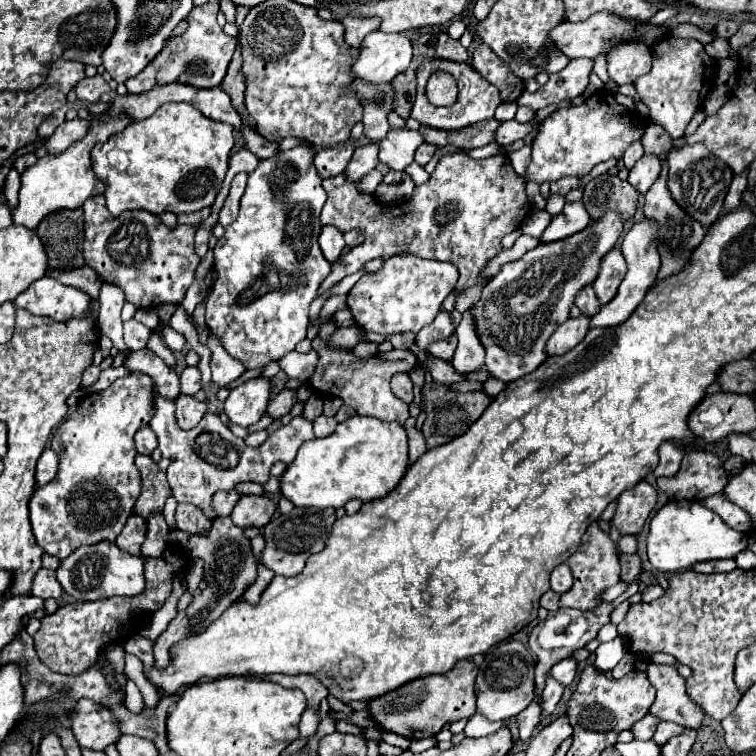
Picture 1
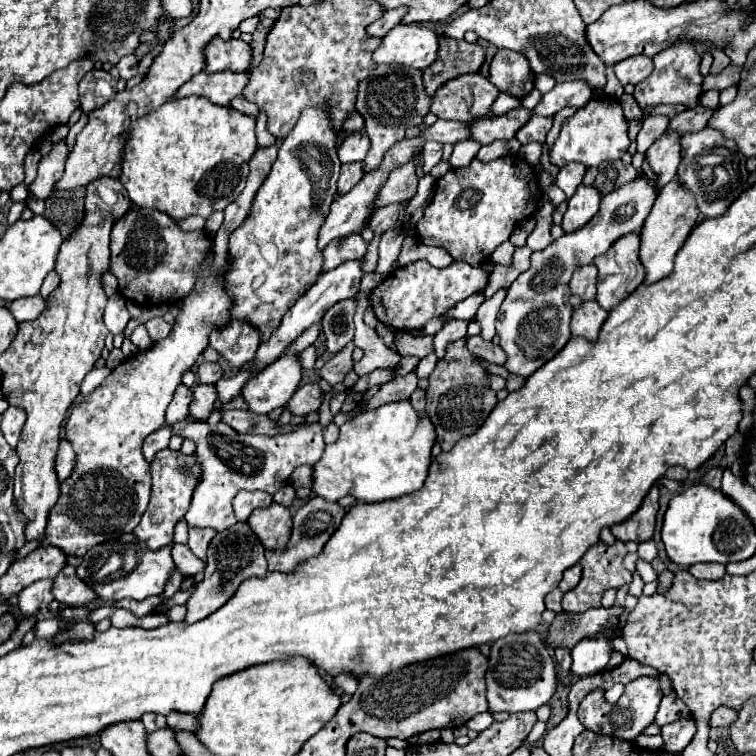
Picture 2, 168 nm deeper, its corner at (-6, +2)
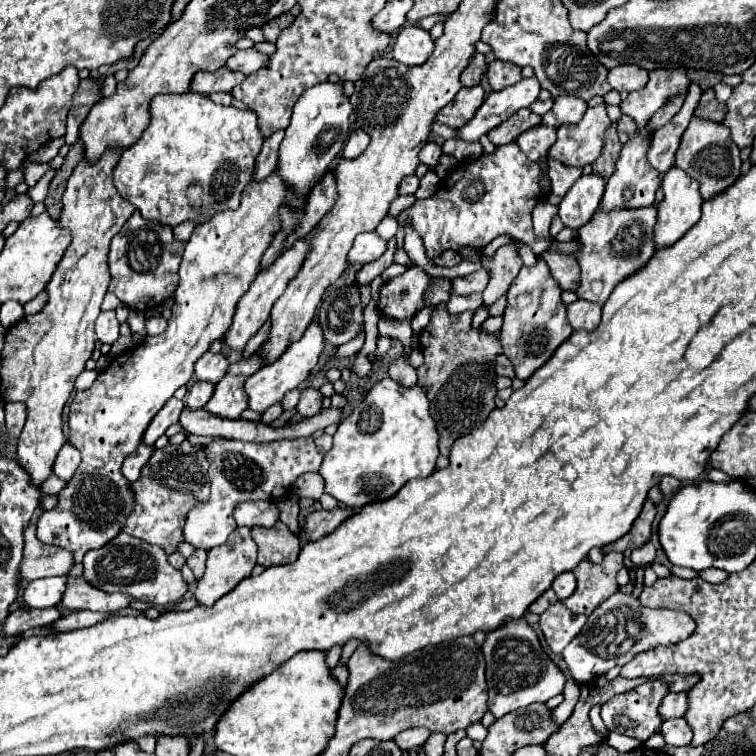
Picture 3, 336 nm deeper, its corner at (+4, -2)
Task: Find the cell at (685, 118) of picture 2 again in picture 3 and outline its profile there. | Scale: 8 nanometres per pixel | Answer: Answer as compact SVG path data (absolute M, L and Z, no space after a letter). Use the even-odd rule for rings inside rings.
M712 88L704 90L704 94L702 94L702 98L700 98L700 102L698 102L696 110L694 110L694 116L696 116L696 118L702 118L702 120L722 122L724 114L726 114L724 104L716 102L716 98L714 98L714 90L712 90Z

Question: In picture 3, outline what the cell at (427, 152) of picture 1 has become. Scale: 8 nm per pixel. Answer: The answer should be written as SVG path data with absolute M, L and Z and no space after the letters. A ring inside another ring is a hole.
M432 142L424 144L424 146L422 146L422 150L420 150L420 162L424 162L428 168L436 166L436 164L438 164L438 160L440 160L440 156L442 156L440 146L438 146L438 144L432 144Z

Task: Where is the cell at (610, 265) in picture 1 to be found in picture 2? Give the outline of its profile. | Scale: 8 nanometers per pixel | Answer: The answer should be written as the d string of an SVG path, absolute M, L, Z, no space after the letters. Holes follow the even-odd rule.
M630 232L624 234L622 238L618 238L606 254L596 256L594 258L594 266L598 268L598 296L596 302L604 308L604 310L612 310L618 302L622 302L630 292L634 292L642 280L644 280L644 266L640 262L640 232Z

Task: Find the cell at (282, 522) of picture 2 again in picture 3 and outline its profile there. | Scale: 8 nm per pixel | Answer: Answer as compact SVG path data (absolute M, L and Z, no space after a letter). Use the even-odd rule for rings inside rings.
M280 520L272 528L254 526L252 538L258 546L258 564L266 568L278 566L278 564L290 564L298 558L300 542L290 532L290 528Z

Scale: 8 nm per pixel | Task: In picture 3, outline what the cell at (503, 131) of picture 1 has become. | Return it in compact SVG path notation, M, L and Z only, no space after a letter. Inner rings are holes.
M534 126L526 132L522 132L516 140L516 144L520 146L520 150L530 158L530 160L538 160L542 156L548 154L548 148L554 144L556 140L556 130L550 126Z

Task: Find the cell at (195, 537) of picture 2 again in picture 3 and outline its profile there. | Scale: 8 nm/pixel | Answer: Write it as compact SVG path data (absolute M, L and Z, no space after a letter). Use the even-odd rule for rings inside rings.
M196 550L188 560L186 564L190 566L190 570L194 572L196 578L200 578L204 574L204 562L206 562L206 550Z

